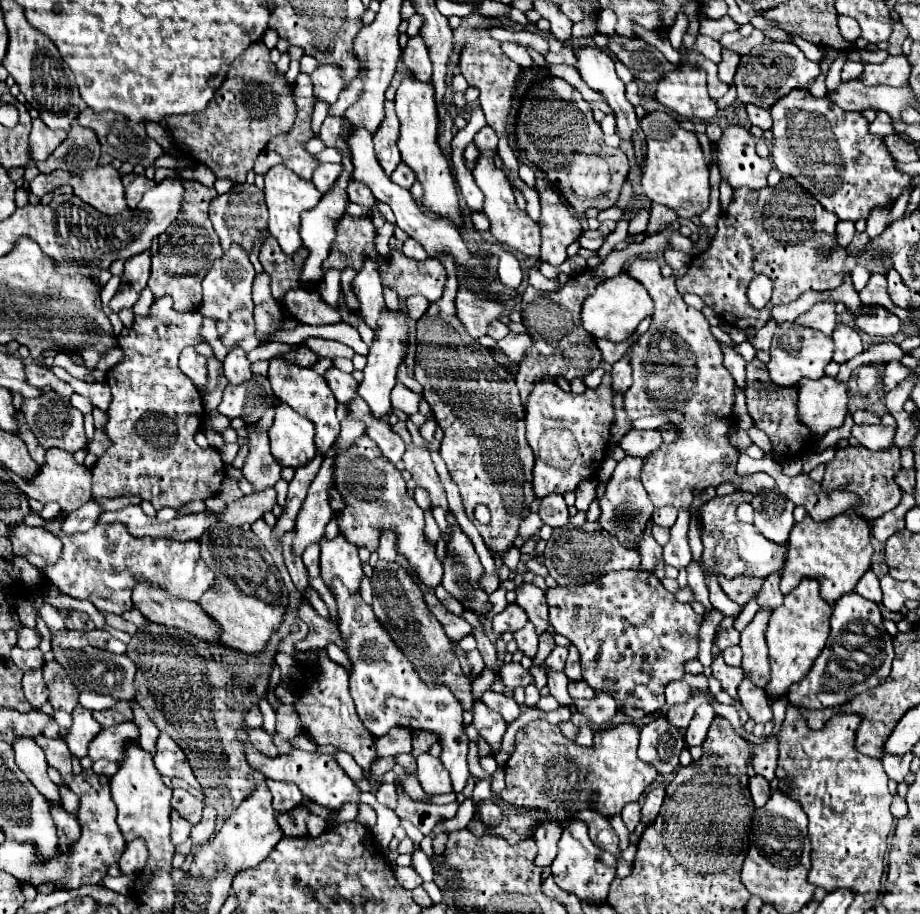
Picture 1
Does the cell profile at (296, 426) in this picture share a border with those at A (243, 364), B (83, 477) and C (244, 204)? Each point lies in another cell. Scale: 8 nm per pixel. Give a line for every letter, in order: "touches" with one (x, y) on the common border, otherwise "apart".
A: apart
B: apart
C: apart

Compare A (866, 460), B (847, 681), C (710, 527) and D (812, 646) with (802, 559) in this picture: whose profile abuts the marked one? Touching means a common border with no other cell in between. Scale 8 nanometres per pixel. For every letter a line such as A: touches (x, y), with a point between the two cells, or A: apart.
A: touches (863, 517)
B: touches (841, 595)
C: touches (785, 556)
D: touches (818, 589)

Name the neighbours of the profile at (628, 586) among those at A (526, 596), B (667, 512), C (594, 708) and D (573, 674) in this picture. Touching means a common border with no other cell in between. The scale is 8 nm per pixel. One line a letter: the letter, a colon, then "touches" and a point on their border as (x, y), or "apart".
A: touches (548, 609)
B: apart
C: touches (609, 693)
D: touches (579, 659)

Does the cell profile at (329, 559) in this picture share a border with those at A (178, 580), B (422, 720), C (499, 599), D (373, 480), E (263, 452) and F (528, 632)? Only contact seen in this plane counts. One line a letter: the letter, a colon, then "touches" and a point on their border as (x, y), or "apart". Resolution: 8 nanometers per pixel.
A: apart
B: touches (343, 584)
C: apart
D: touches (348, 540)
E: apart
F: apart

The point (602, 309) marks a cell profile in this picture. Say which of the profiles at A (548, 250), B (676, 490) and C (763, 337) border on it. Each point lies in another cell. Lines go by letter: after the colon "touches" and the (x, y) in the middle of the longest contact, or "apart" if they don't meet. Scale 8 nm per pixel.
A: apart
B: touches (644, 287)
C: apart

